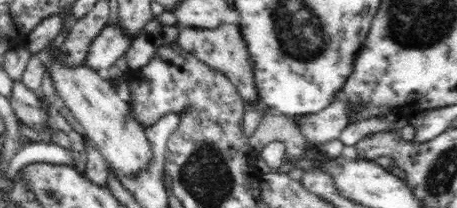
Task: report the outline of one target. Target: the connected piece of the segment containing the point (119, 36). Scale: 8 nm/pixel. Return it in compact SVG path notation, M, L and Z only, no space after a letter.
M108 23L91 43L84 63L87 68L104 73L119 57L126 55L132 40L117 23Z

